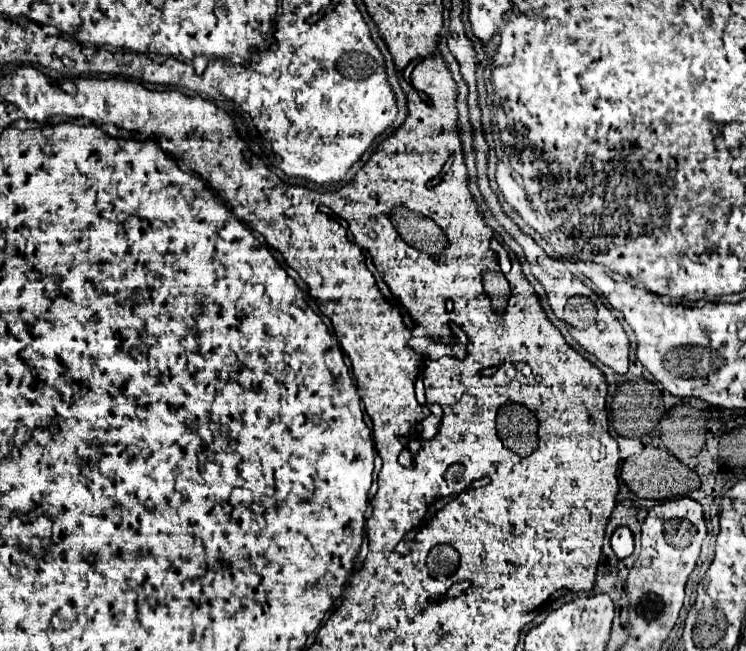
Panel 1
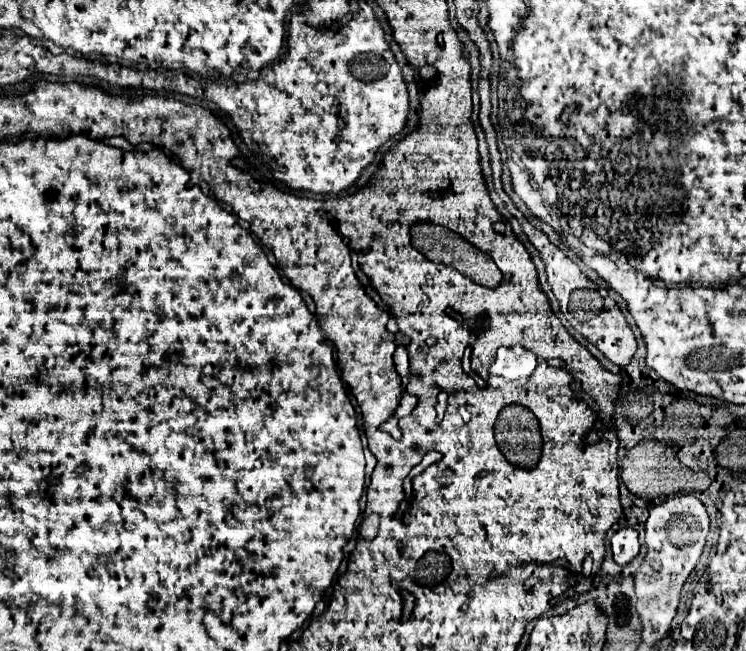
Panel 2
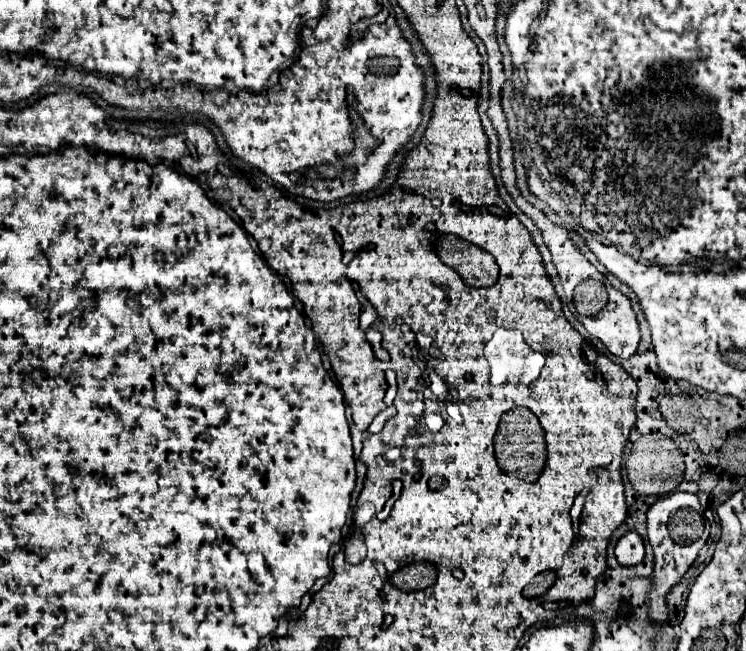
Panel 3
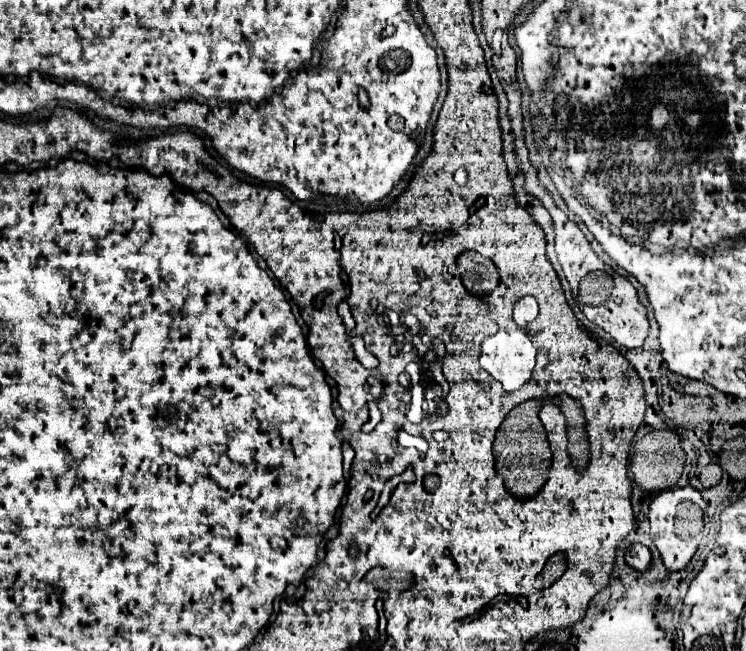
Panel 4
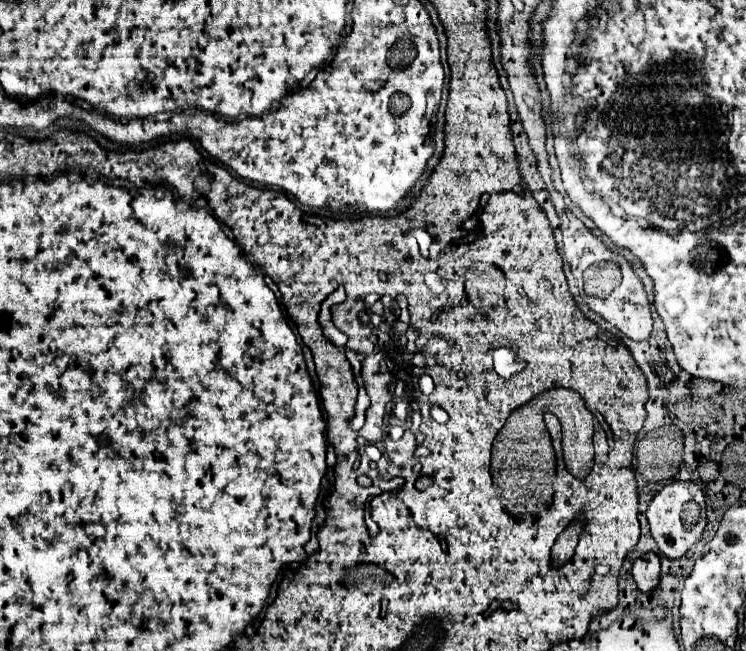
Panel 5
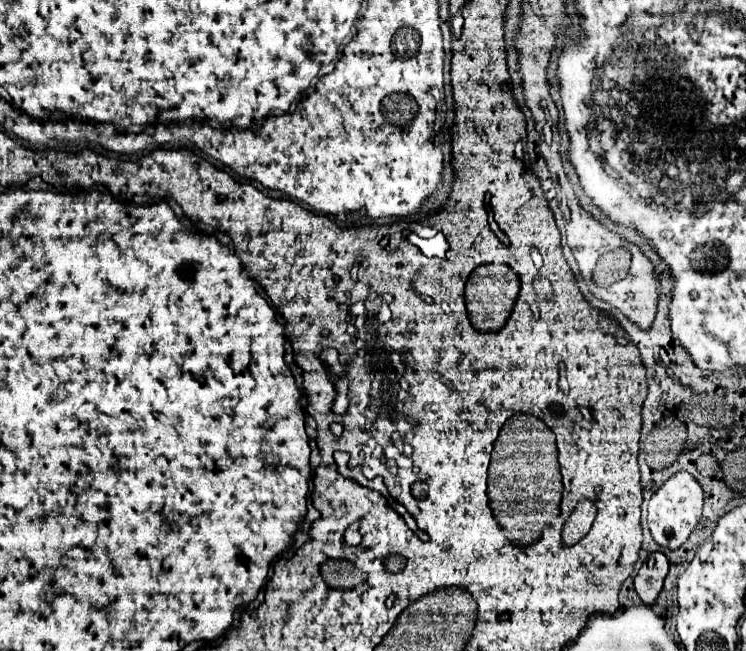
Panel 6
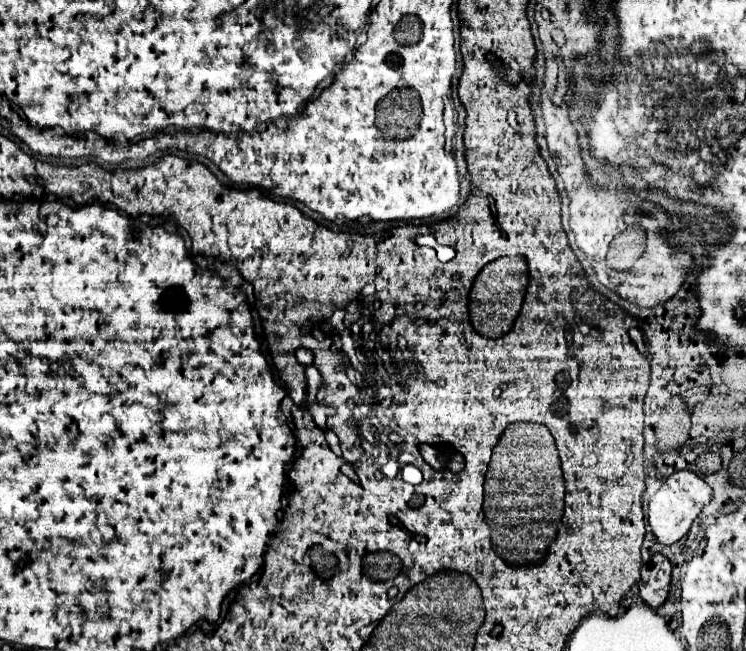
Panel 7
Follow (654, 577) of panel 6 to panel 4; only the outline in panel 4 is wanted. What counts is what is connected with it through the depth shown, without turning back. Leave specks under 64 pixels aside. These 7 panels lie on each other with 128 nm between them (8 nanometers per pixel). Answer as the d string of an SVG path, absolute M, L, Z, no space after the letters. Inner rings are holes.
M632 544L632 546L626 546L624 558L626 558L626 564L632 566L634 570L646 570L650 566L652 554L644 544Z

